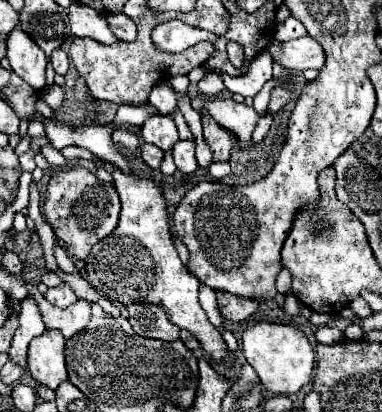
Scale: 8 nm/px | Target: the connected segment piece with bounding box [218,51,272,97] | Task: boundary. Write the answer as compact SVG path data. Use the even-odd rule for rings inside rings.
M262 51L262 55L258 55L250 65L248 71L240 77L230 77L218 71L218 75L224 79L226 89L230 89L232 93L240 93L242 97L254 97L266 81L272 79L272 57L268 51Z

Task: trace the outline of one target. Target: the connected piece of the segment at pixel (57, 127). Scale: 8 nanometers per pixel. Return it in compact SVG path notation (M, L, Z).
M44 119L44 131L52 147L62 149L66 145L76 145L88 149L98 159L112 163L116 169L124 173L132 173L130 163L124 155L120 155L112 143L112 127L110 125L66 125L58 119Z

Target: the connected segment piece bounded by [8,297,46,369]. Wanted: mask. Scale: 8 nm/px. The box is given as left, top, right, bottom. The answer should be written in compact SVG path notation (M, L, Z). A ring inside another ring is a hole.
M32 297L22 299L20 327L14 333L12 345L8 349L10 361L14 361L14 363L18 363L18 367L26 369L26 351L28 351L28 345L30 345L30 341L36 335L42 335L42 331L46 331L46 327L42 323L42 317L40 317L40 311L38 311L36 301Z

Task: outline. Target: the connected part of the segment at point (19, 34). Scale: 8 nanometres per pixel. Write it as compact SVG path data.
M14 29L8 37L8 61L10 69L20 75L30 87L42 91L46 83L46 55L38 51L38 45L20 29Z

